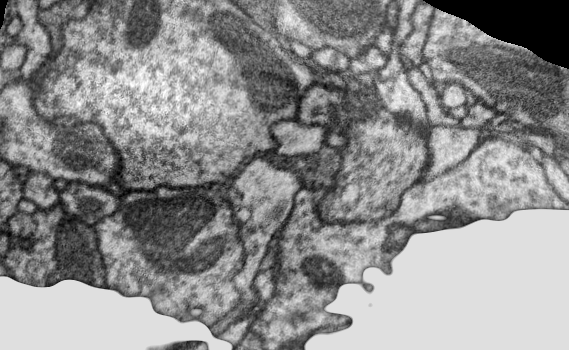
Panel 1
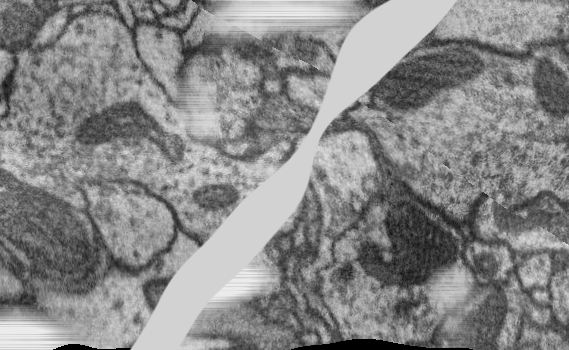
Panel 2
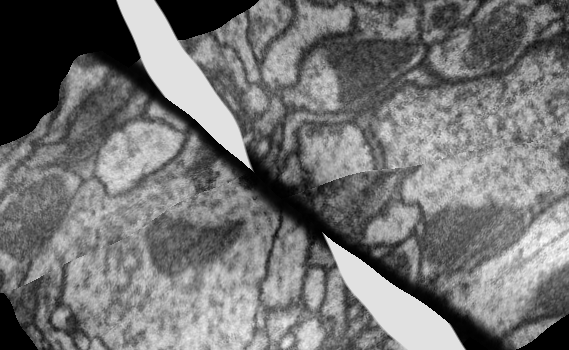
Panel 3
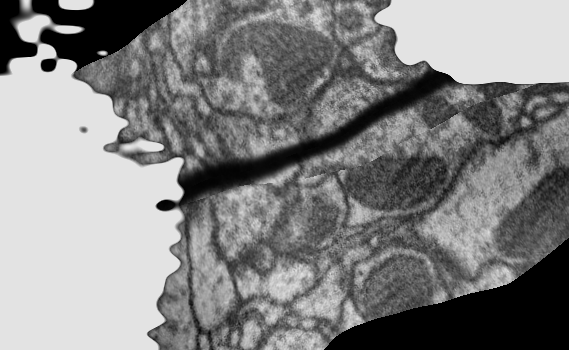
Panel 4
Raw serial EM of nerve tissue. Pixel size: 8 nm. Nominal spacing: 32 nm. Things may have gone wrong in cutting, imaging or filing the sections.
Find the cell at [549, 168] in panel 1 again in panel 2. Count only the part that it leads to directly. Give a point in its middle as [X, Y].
[49, 30]

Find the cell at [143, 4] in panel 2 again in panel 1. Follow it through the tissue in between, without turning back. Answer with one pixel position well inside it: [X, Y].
[478, 114]

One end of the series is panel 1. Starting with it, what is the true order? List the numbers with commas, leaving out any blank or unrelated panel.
1, 2, 4, 3

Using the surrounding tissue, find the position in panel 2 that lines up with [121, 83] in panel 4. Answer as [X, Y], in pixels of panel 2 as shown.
[265, 312]

